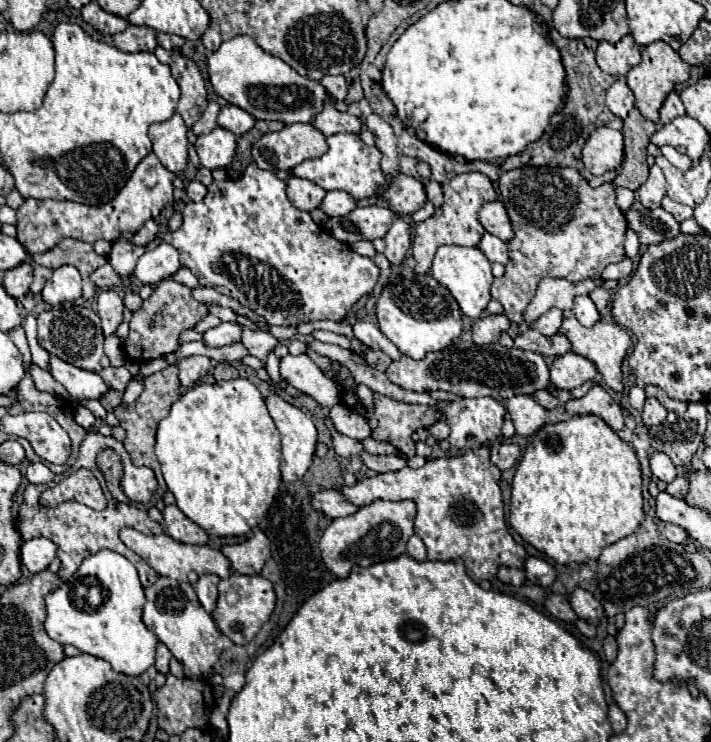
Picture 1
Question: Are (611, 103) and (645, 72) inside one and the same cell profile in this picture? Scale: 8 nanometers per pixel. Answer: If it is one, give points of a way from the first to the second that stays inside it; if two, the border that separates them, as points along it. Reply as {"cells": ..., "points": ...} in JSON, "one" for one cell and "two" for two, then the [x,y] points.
{"cells":"two","points":[[625,76],[628,87],[632,90],[632,93],[635,97],[635,108]]}

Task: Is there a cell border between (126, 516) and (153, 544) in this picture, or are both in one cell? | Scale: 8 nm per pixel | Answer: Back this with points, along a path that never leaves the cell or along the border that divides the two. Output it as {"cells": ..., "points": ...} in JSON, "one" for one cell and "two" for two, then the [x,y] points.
{"cells":"two","points":[[160,577],[142,557],[136,555],[134,551],[122,543],[119,532],[124,527],[137,529],[146,535],[157,535],[163,532]]}

